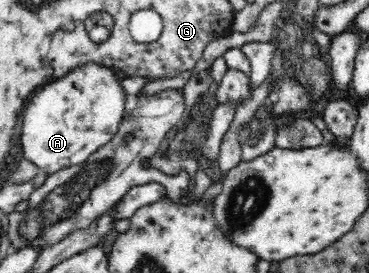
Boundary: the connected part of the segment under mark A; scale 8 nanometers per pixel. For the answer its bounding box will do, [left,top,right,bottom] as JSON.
[20,64,125,175]

